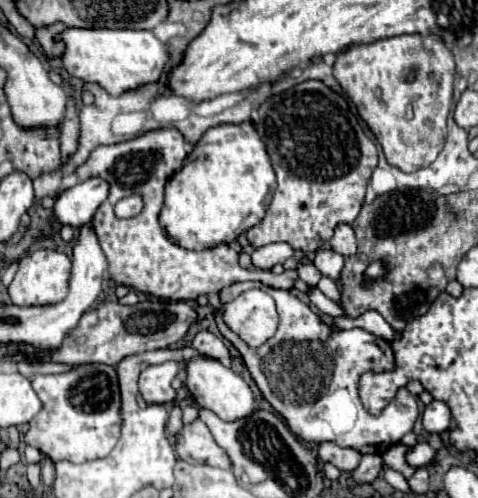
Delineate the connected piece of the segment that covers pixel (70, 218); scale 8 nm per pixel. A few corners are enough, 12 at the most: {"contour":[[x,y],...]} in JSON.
{"contour":[[88,178],[64,190],[54,216],[80,228],[108,198],[110,184]]}

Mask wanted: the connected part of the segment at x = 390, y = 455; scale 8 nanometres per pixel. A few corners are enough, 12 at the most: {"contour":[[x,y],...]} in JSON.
{"contour":[[390,446],[382,454],[384,466],[400,472],[408,480],[418,468],[406,462],[412,448]]}

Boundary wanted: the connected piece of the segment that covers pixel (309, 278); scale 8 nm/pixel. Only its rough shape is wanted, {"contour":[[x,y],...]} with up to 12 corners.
{"contour":[[300,264],[296,272],[306,284],[316,286],[322,274],[314,264]]}

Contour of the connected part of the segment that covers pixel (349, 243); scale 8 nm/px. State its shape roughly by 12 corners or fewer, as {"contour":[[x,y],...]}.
{"contour":[[340,224],[328,246],[342,254],[356,252],[352,226]]}

